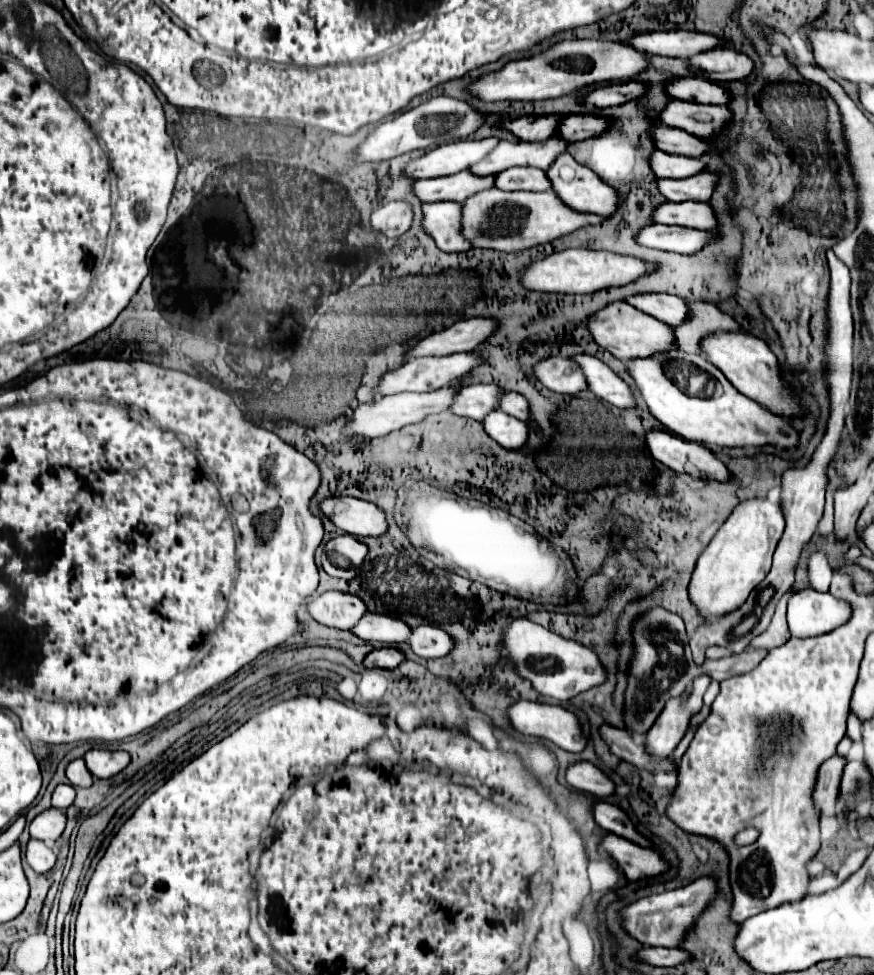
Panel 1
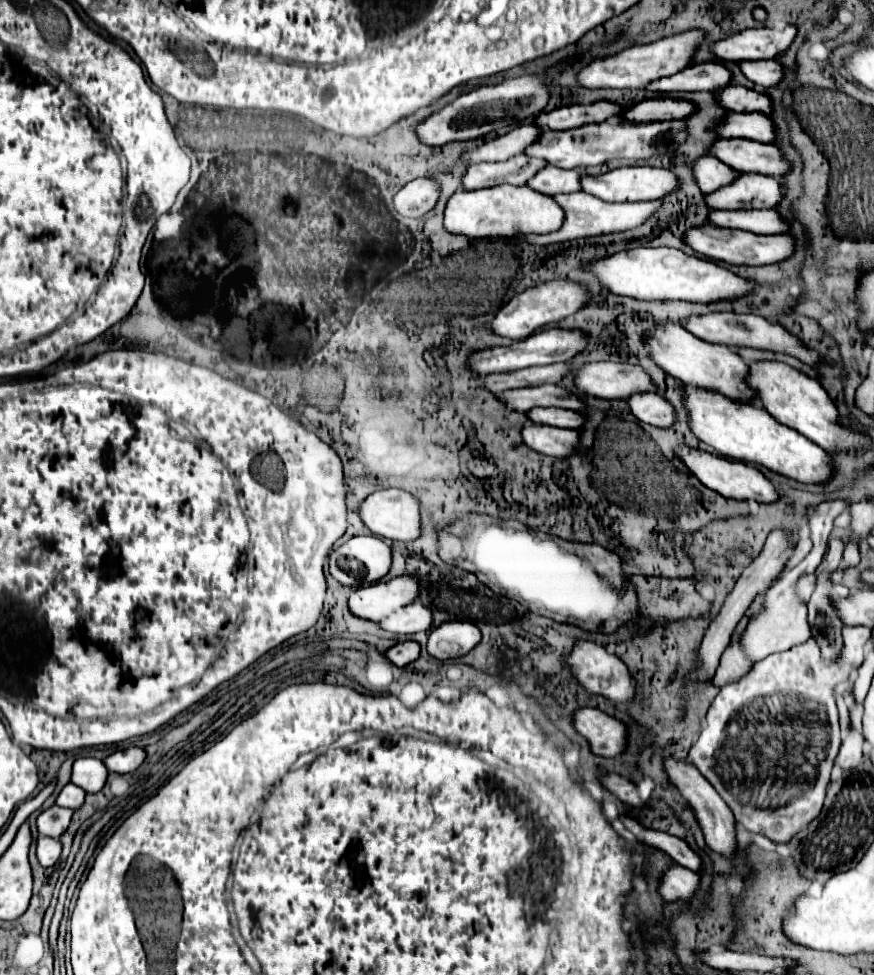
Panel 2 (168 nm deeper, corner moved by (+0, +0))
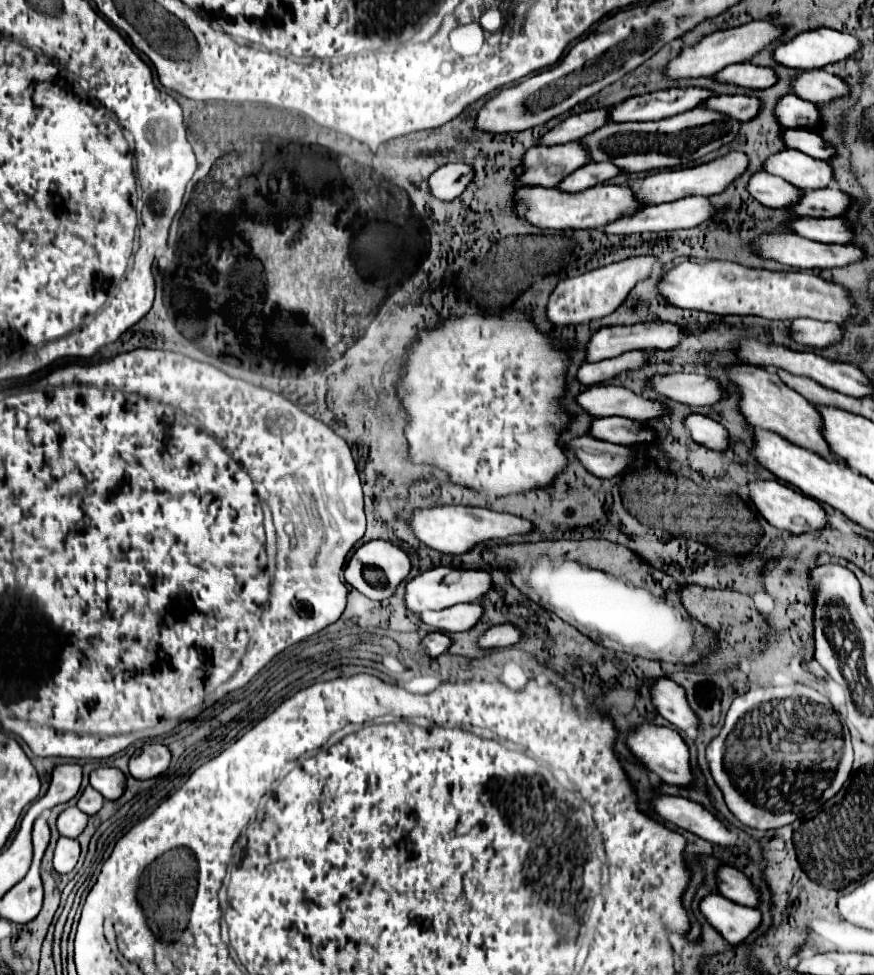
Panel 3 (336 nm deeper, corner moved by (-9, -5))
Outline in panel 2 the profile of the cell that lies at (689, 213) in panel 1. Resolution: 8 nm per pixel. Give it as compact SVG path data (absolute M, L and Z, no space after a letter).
M710 210L708 222L722 228L740 228L754 234L784 232L786 224L774 210Z

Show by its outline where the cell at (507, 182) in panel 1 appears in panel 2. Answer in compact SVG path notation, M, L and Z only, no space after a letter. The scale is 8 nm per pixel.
M544 166L542 170L538 170L534 174L534 178L530 178L526 182L526 186L530 186L532 190L540 192L540 194L560 194L560 192L578 192L580 190L580 182L578 182L578 174L582 170L574 168L574 170L558 170L554 166Z

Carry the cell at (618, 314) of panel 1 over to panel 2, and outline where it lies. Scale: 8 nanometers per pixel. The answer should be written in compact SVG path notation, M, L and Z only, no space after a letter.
M670 320L650 322L644 328L640 342L646 348L648 358L658 368L662 368L664 374L668 374L676 380L682 380L682 382L696 384L700 388L714 388L714 390L718 390L730 398L736 398L736 400L754 402L754 394L750 394L748 388L740 388L742 374L746 372L746 362L736 352L732 352L728 346L706 342Z

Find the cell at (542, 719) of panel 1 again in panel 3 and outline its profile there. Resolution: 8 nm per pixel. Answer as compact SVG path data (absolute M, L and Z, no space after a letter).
M647 723L647 725L641 725L637 731L629 733L627 745L635 753L635 757L639 757L641 763L649 771L657 773L665 783L671 783L677 787L689 787L693 783L693 773L689 765L689 747L675 729L657 727L657 725Z

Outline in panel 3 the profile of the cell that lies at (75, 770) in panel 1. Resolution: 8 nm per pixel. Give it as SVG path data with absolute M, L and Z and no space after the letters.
M95 769L91 771L91 787L95 787L105 799L119 799L125 791L125 775L121 769Z

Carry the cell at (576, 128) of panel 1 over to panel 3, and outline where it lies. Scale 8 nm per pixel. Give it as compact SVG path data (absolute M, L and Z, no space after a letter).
M745 95L713 97L705 105L715 111L723 111L725 115L731 115L739 121L751 121L761 111L761 101L757 97L745 97Z

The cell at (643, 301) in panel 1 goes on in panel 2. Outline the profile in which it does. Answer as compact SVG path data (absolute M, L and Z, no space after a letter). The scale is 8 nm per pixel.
M712 312L712 314L702 314L702 316L686 316L682 318L682 326L696 334L698 338L704 338L708 342L716 342L716 344L726 344L726 346L752 346L752 348L764 348L764 350L772 350L772 352L788 352L796 358L800 358L806 364L814 364L820 360L820 356L808 348L802 346L802 342L788 334L782 326L768 322L762 316L754 316L754 314L732 314L732 312Z

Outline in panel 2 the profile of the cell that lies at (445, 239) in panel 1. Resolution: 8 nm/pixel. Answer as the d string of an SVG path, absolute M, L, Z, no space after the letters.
M502 184L472 192L454 192L444 210L444 230L466 238L510 238L518 230L546 234L558 230L558 224L562 224L562 208L550 196L534 192L528 186Z

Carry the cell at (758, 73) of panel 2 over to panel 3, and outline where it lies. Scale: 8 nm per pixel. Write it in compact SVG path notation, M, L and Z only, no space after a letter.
M813 69L793 79L793 93L813 103L829 103L847 97L849 85L841 77L829 75L823 69Z

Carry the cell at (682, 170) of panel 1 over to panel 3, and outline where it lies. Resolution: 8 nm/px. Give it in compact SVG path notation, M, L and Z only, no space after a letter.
M757 173L749 181L749 193L763 205L767 207L777 207L777 209L787 209L793 207L801 201L803 189L783 181L777 175L771 173Z

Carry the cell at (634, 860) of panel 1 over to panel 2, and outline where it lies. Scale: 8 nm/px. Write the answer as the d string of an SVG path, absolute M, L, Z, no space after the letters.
M670 864L670 868L660 878L658 892L666 900L690 900L698 888L698 882L700 878L696 872L680 864Z

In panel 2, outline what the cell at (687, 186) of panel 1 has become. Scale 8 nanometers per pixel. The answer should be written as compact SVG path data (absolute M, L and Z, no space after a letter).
M740 174L734 182L720 186L712 194L704 194L706 206L718 208L774 208L782 198L780 182L774 176Z

